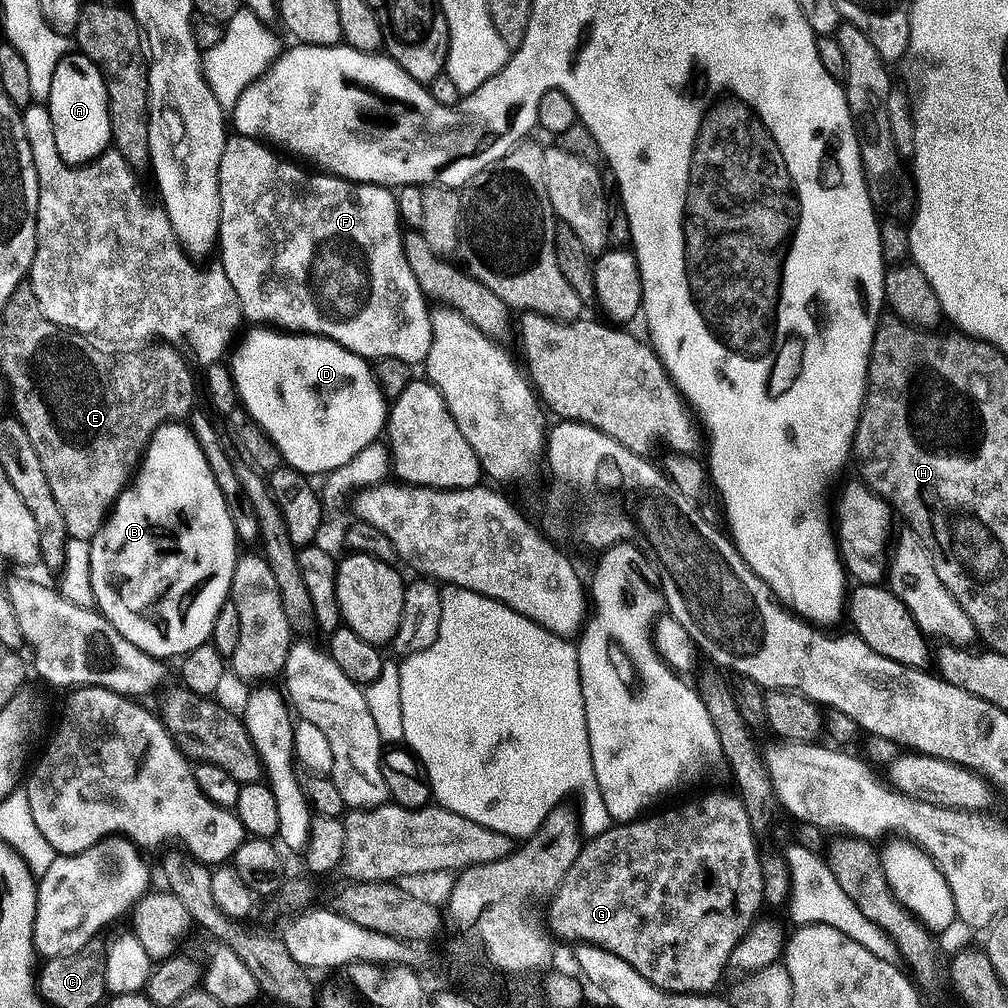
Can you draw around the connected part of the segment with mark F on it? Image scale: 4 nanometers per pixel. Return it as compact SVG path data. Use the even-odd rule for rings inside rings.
M239 134L229 135L226 150L222 154L222 170L220 171L220 193L222 194L222 218L220 219L220 243L218 245L219 267L226 270L226 278L230 278L230 286L238 293L238 302L242 302L244 319L252 326L271 326L289 334L321 336L333 340L338 346L363 356L369 362L398 358L413 366L423 365L430 354L430 346L434 342L432 329L432 313L430 301L425 296L422 286L418 286L418 278L414 278L414 270L410 270L410 262L406 262L404 249L405 233L400 232L400 208L396 205L397 193L391 188L383 188L377 184L355 184L352 180L342 180L339 176L316 174L311 176L291 164L291 159L277 154L267 143L251 136Z

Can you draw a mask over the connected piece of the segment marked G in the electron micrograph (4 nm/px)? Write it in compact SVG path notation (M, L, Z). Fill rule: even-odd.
M712 792L701 800L692 800L689 804L674 809L673 812L664 812L661 816L650 816L652 815L633 820L631 823L617 823L601 836L591 837L581 847L578 862L570 866L570 874L566 874L562 886L547 905L549 906L547 927L555 939L592 944L595 948L601 948L610 954L618 954L618 958L622 958L622 962L630 962L630 966L634 966L634 970L638 970L642 978L650 976L650 983L661 988L663 992L671 992L674 996L707 996L717 991L715 988L724 980L724 971L729 971L731 955L761 919L760 911L766 908L765 861L762 859L754 830L751 829L751 820L746 812L746 806L743 805L739 795L723 796L720 792Z

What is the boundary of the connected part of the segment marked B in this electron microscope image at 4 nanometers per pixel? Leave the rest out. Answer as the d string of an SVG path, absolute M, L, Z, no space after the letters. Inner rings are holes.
M177 422L156 431L134 483L116 501L104 529L90 542L88 553L90 585L100 615L126 642L161 662L188 656L211 641L218 611L216 580L224 586L231 585L238 559L238 541L226 498L215 482L193 429L184 427L188 426ZM188 564L200 564L200 577L188 580Z

